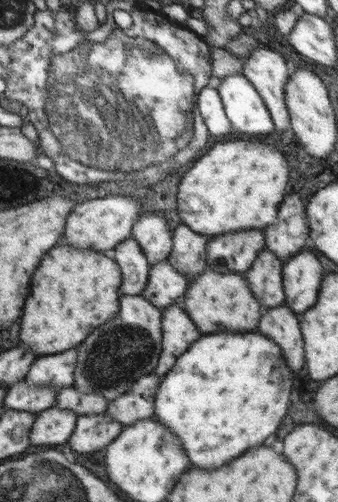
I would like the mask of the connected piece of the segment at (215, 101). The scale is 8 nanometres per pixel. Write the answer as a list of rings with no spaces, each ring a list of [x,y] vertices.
[[[209,86],[203,87],[199,91],[197,107],[207,125],[209,134],[228,135],[233,131],[217,89]]]

